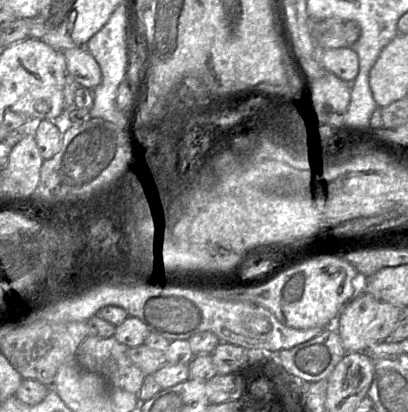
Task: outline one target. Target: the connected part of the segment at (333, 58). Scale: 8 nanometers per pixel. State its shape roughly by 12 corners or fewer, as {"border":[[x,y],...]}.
{"border":[[353,47],[319,49],[318,60],[346,82],[359,73]]}

